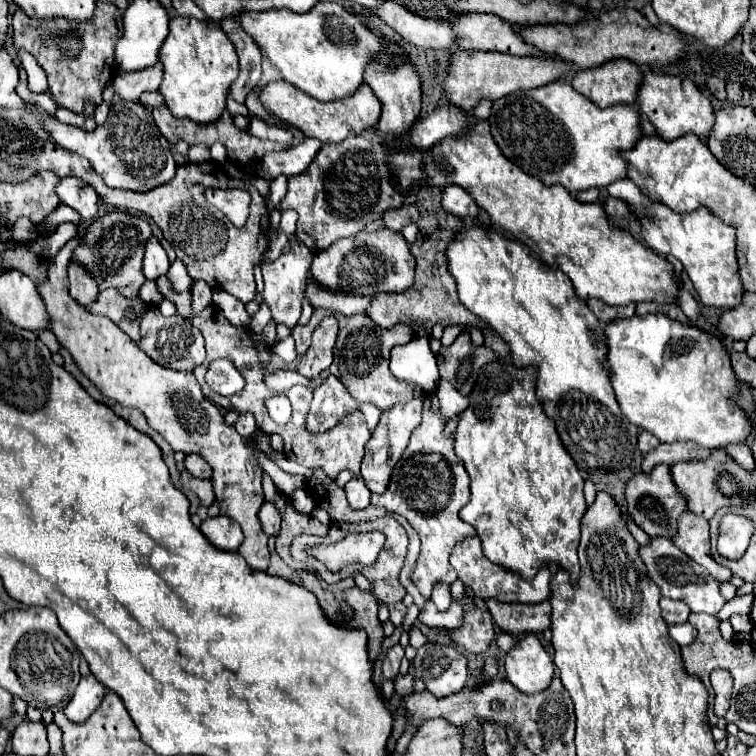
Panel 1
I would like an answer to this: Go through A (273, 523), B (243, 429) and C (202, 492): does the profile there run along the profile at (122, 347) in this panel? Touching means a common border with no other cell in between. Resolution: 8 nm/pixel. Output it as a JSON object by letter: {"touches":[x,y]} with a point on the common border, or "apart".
{"A":{"touches":[260,521]},"B":{"touches":[239,433]},"C":{"touches":[213,490]}}

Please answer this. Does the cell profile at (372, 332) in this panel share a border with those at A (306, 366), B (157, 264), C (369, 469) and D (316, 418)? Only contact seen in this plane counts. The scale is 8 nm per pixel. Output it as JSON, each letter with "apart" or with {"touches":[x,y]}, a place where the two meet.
{"A":{"touches":[336,340]},"B":"apart","C":{"touches":[401,403]},"D":{"touches":[346,389]}}

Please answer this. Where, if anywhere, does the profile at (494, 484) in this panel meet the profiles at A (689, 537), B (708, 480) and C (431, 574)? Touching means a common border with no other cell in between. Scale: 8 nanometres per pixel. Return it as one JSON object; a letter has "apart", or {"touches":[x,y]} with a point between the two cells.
{"A":"apart","B":"apart","C":{"touches":[462,507]}}

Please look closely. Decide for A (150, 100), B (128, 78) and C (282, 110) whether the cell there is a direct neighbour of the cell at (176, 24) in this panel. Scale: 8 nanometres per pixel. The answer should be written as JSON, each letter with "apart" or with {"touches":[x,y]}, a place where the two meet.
{"A":{"touches":[162,95]},"B":{"touches":[161,75]},"C":"apart"}

